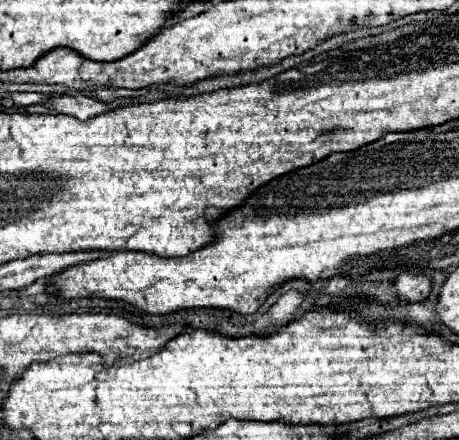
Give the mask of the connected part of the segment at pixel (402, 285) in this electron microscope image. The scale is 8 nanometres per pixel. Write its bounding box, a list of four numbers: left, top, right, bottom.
[392,273,430,303]

